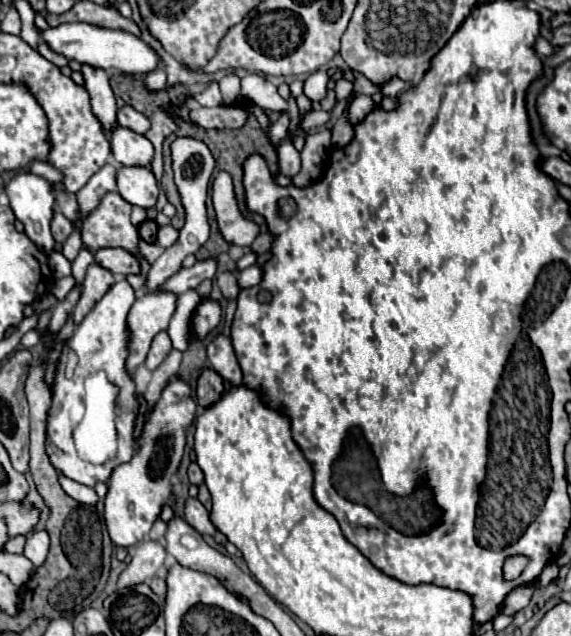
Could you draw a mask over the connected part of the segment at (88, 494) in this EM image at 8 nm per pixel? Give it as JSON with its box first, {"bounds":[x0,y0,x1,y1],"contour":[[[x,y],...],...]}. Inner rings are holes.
{"bounds":[59,475,99,505],"contour":[[[59,475],[59,483],[61,483],[61,487],[65,489],[65,493],[71,495],[75,501],[81,501],[81,503],[85,503],[85,505],[95,505],[95,503],[99,501],[95,489],[91,489],[91,487],[87,487],[87,485],[81,485],[81,483],[75,483],[75,481],[71,481],[71,479],[65,477],[65,475]]]}

